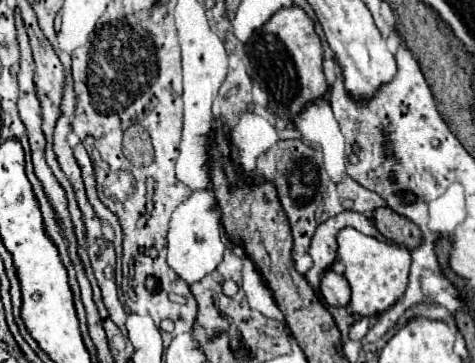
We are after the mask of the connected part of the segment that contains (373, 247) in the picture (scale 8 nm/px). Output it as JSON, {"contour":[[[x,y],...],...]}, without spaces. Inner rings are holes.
{"contour":[[[344,228],[338,234],[338,260],[346,266],[344,276],[352,288],[350,306],[356,314],[374,316],[386,312],[404,296],[410,272],[410,252],[406,248],[360,234],[354,228]]]}

